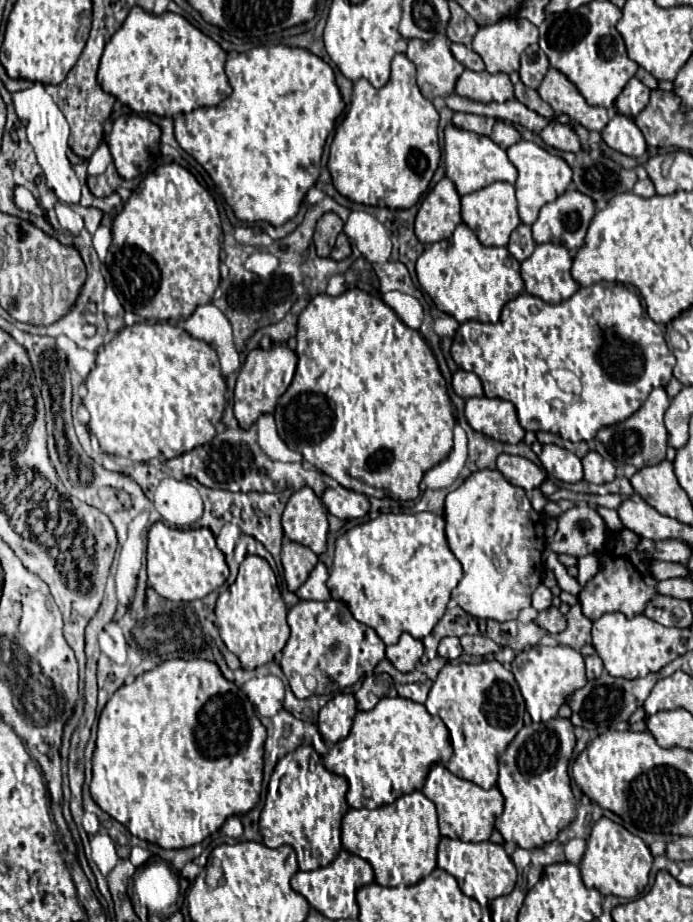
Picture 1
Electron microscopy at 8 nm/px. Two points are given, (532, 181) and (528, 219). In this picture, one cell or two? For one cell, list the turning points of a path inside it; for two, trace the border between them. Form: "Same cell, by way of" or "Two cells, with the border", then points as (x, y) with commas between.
Same cell, by way of (522, 208)

